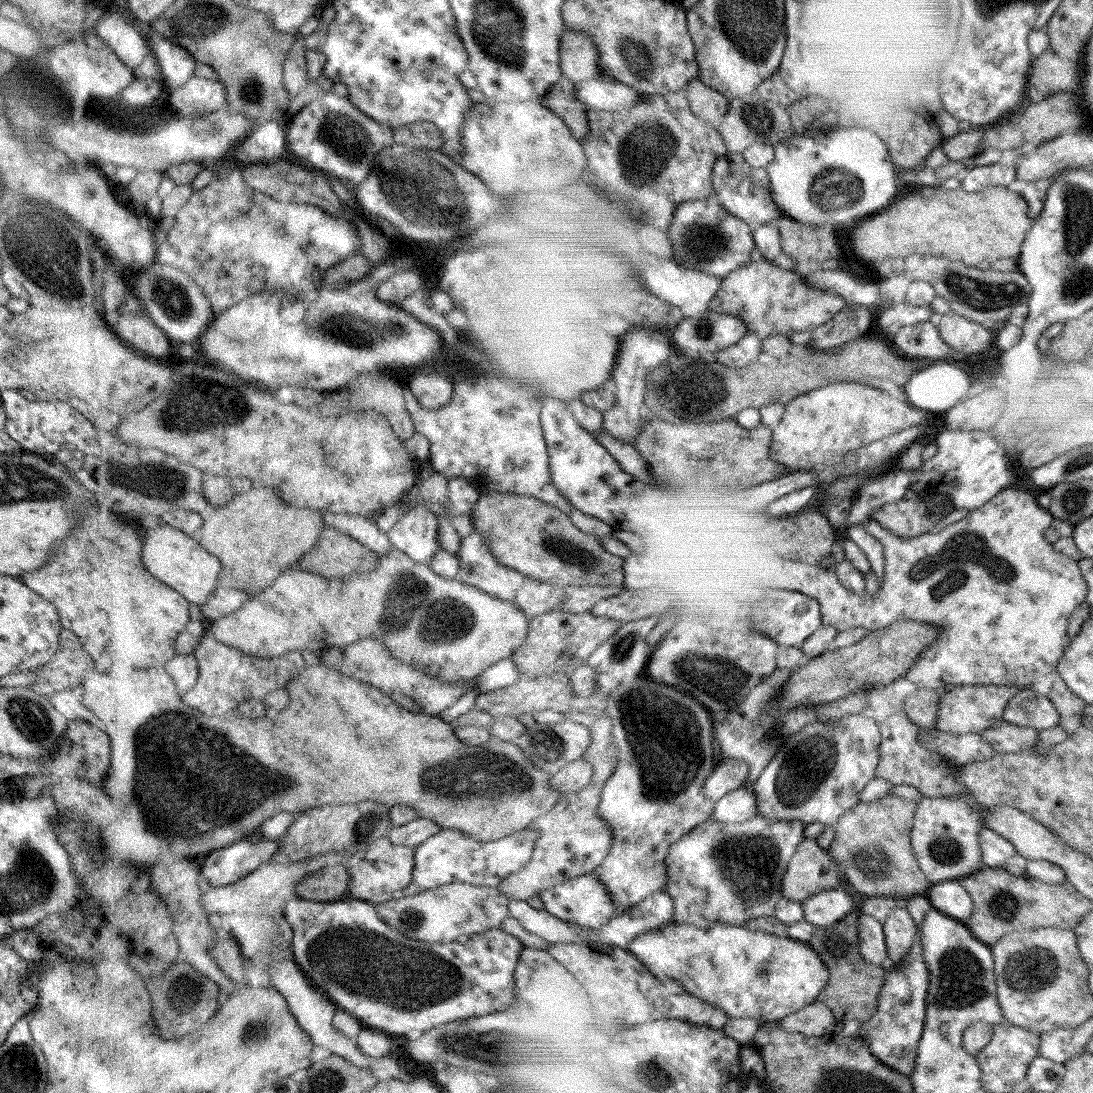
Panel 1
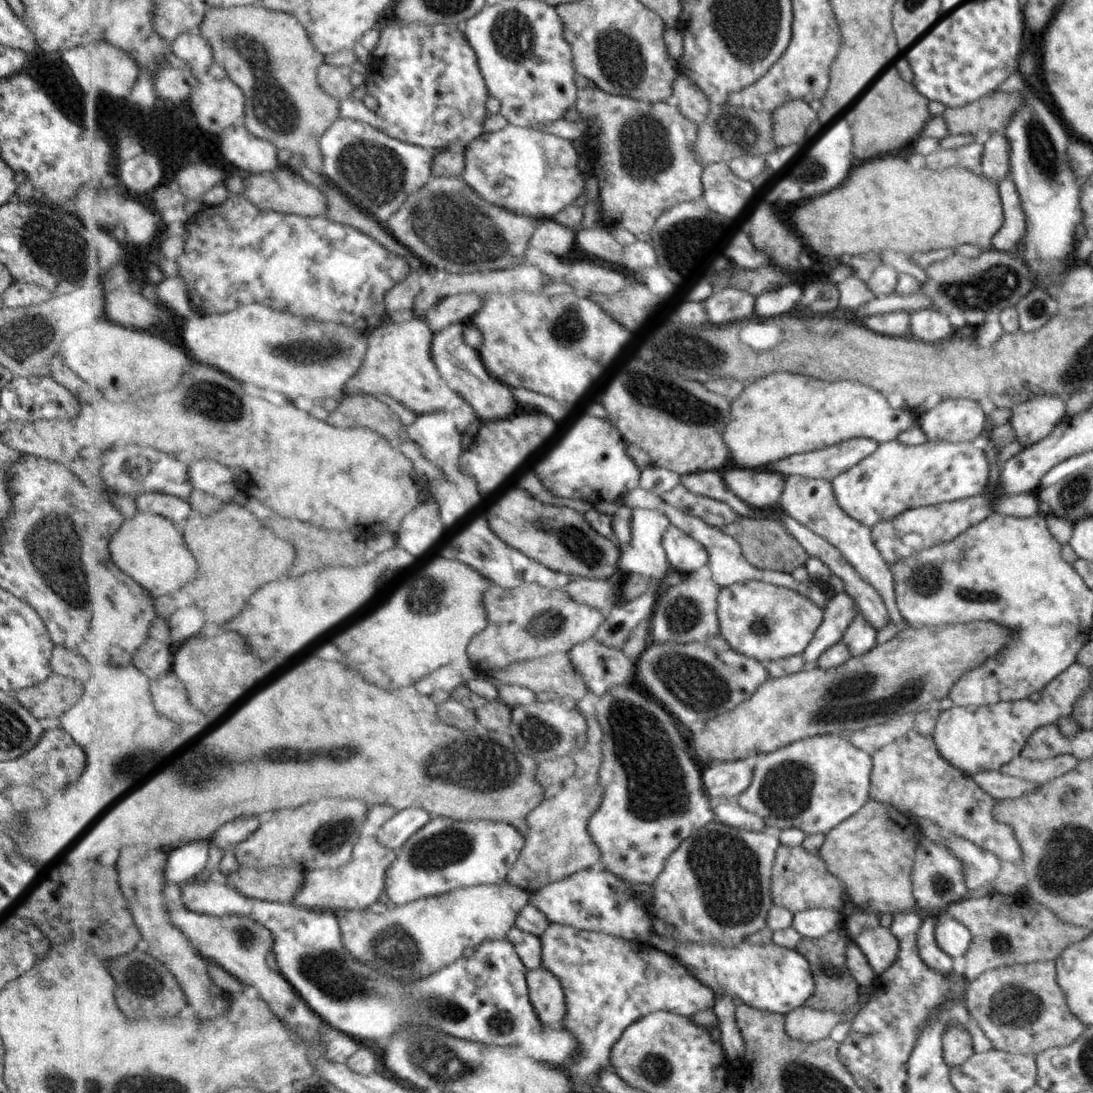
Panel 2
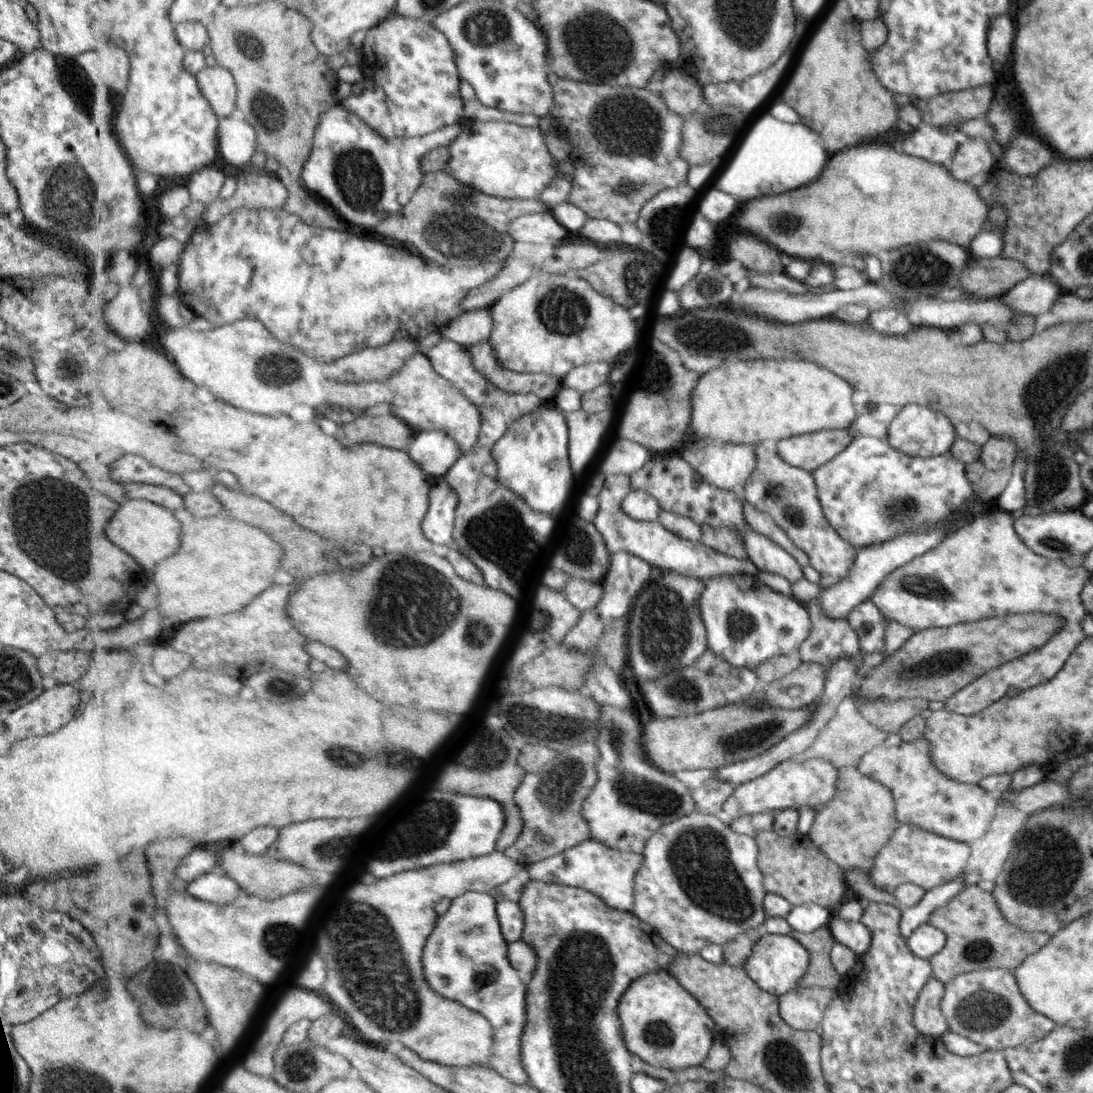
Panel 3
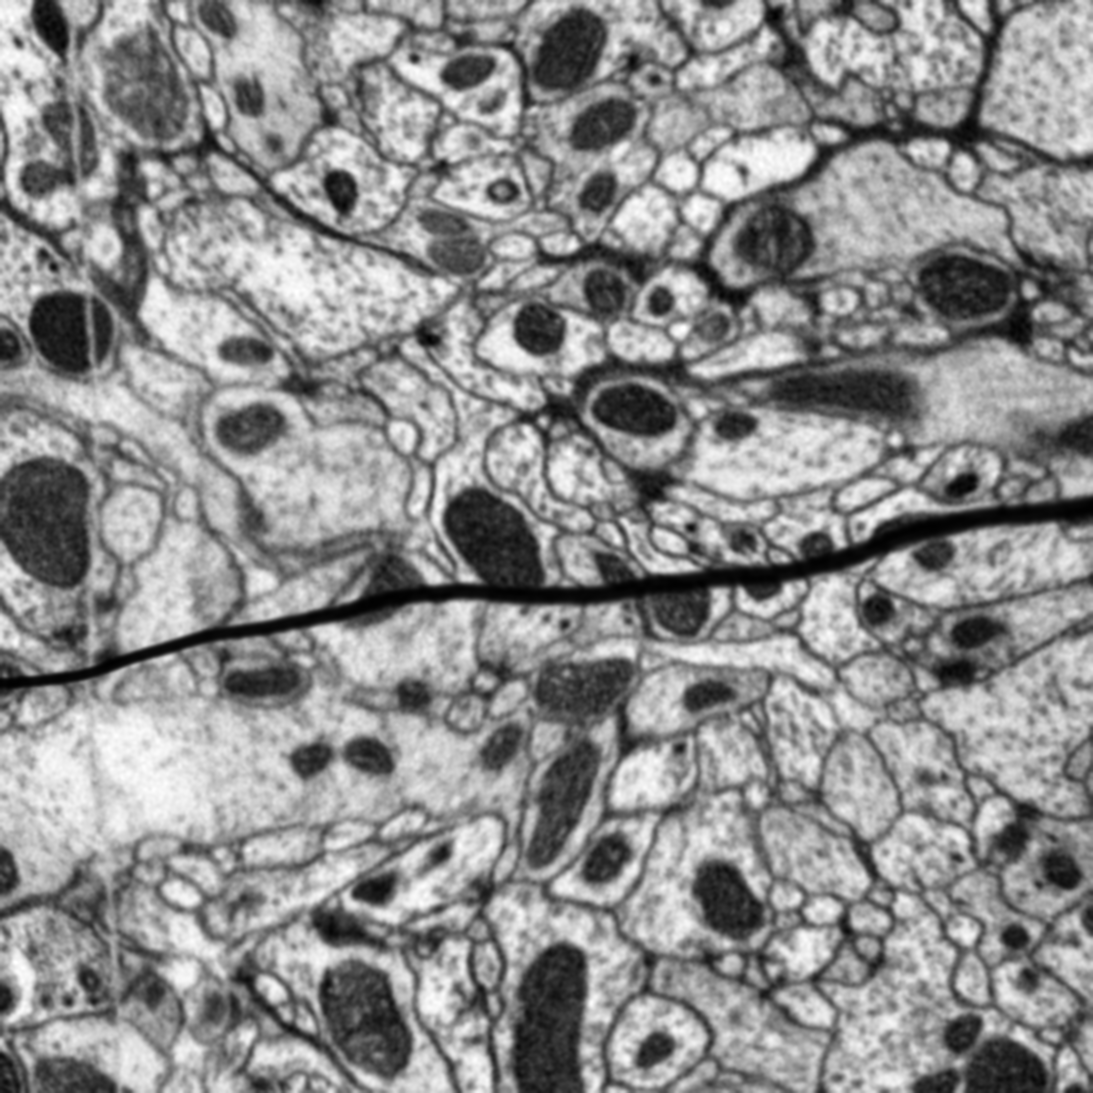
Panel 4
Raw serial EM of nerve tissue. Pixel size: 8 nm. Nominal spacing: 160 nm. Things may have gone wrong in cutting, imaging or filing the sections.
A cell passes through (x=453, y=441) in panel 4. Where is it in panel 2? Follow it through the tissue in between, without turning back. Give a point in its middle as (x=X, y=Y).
(x=400, y=365)

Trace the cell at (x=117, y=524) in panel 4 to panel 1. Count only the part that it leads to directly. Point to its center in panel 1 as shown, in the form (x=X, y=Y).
(x=172, y=555)

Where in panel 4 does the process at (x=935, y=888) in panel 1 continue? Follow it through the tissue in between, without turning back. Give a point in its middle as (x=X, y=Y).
(x=963, y=931)

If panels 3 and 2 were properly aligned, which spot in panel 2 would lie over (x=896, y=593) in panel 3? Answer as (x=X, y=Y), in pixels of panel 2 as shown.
(x=905, y=587)

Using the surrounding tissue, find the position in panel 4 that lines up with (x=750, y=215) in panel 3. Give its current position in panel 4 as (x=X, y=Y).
(x=774, y=233)

